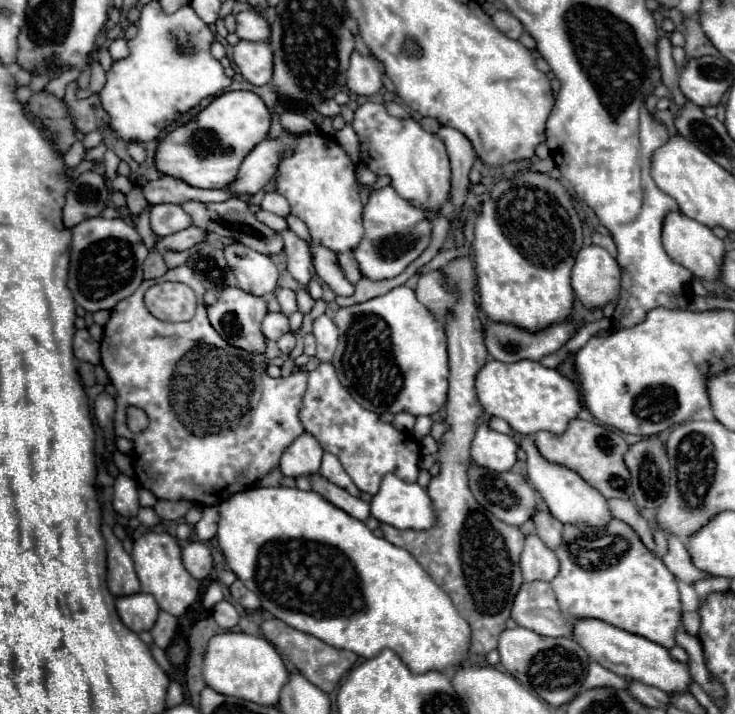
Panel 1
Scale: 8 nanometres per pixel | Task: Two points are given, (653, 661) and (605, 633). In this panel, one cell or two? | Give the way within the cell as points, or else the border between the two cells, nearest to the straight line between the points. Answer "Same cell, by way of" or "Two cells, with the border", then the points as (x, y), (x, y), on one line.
Same cell, by way of (643, 647)

